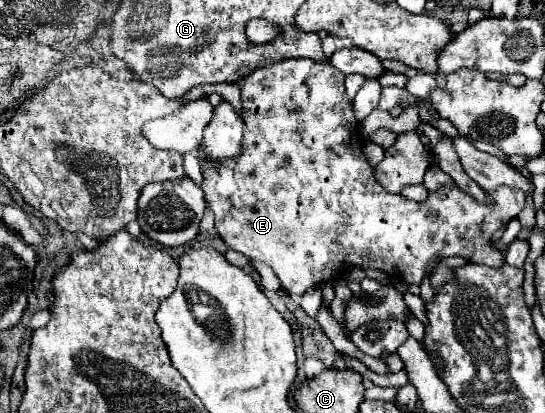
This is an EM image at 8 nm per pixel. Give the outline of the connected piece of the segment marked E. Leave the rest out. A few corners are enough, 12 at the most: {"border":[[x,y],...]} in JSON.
{"border":[[345,74],[241,84],[243,154],[201,188],[223,242],[299,296],[348,267],[491,268],[525,208],[387,194]]}

